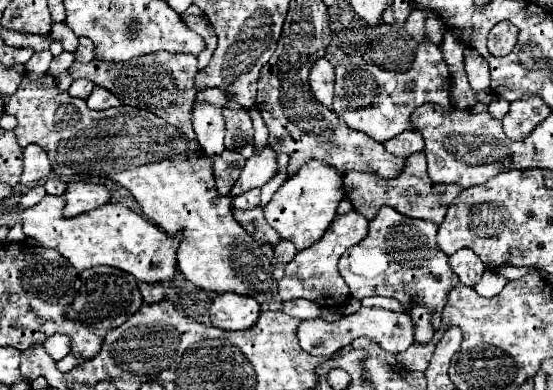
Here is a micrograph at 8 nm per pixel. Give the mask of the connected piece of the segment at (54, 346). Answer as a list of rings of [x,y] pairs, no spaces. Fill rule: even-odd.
[[[55,333],[55,335],[51,335],[47,341],[45,341],[45,349],[47,349],[47,353],[53,357],[53,359],[63,359],[65,355],[69,355],[71,353],[71,339],[67,337],[67,335],[59,335],[59,333]]]

